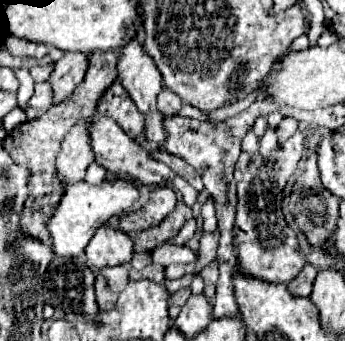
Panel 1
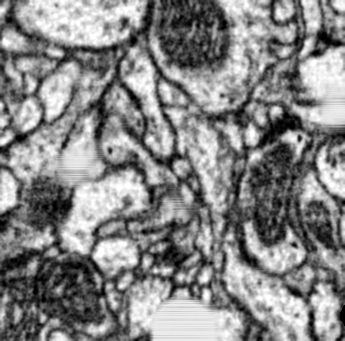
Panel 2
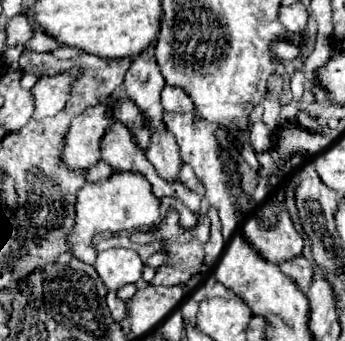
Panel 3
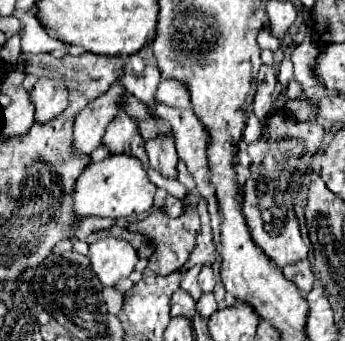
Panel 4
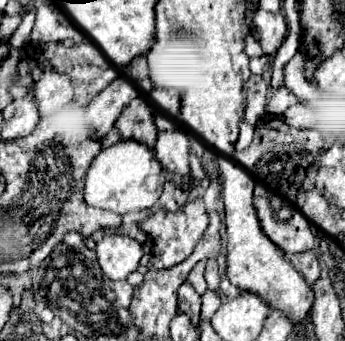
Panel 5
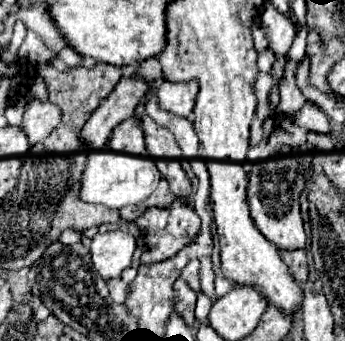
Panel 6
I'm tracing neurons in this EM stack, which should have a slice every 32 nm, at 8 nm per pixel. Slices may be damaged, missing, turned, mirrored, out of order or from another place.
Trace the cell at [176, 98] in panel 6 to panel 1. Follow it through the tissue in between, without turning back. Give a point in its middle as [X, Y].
[169, 103]

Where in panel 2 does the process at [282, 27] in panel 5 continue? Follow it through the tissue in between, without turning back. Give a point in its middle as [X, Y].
[284, 9]

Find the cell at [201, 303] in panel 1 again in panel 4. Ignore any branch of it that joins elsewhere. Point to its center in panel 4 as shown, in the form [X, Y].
[179, 336]

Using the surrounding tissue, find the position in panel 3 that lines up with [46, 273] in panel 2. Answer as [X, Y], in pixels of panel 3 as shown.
[53, 280]

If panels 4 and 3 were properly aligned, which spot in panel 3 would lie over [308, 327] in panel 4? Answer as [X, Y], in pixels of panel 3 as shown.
[307, 321]

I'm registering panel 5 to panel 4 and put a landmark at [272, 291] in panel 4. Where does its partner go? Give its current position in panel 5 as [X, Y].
[279, 283]

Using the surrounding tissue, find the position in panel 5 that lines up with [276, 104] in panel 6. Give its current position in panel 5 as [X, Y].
[267, 103]

